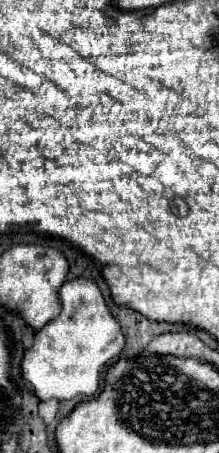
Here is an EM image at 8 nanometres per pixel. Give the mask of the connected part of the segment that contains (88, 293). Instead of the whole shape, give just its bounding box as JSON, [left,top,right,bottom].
[21,279,125,401]

